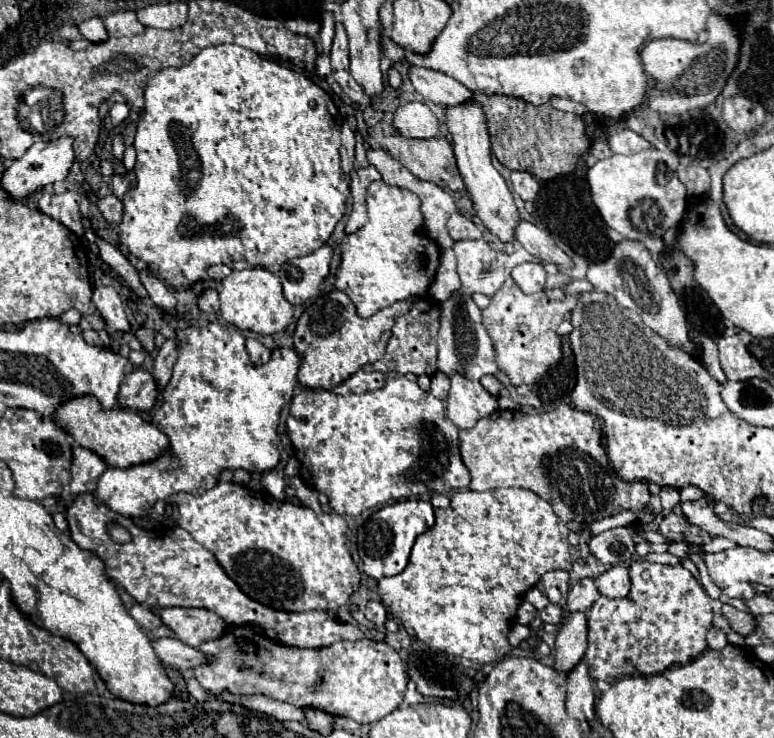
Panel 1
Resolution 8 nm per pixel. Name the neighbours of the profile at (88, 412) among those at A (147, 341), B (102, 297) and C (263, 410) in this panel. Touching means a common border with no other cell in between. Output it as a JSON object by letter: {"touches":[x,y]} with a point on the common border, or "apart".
{"A":"apart","B":"apart","C":{"touches":[154,459]}}

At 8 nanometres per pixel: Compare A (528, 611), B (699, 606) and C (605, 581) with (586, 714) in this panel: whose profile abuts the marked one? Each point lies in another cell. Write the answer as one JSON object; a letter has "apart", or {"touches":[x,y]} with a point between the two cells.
{"A":"apart","B":{"touches":[588,671]},"C":"apart"}

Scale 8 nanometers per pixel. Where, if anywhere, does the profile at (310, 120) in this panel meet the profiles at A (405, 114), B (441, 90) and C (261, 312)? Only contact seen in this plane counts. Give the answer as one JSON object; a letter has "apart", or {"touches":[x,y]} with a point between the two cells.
{"A":"apart","B":"apart","C":{"touches":[268,270]}}

